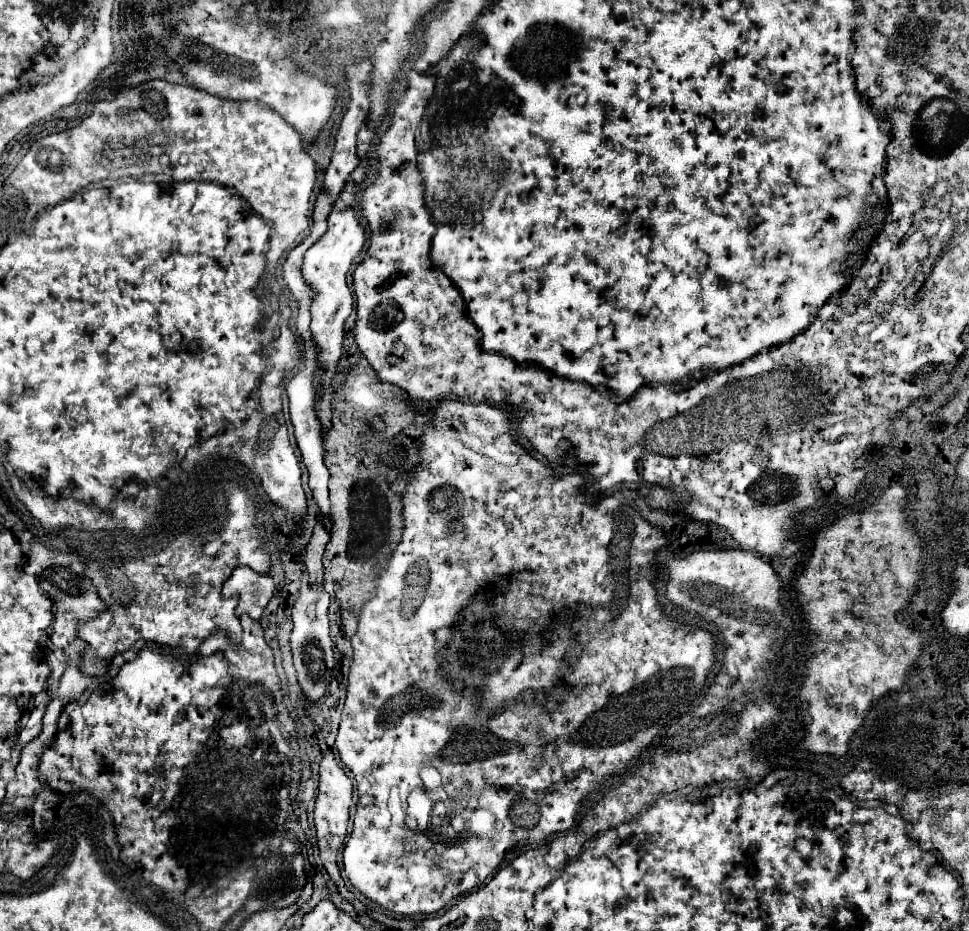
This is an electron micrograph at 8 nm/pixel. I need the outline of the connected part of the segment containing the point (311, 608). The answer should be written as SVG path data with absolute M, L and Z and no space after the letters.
M307 572L301 580L301 596L293 606L293 632L291 632L291 652L293 652L293 664L297 670L299 686L309 702L319 702L327 696L327 688L331 682L331 672L335 666L333 660L333 644L329 636L329 594L319 588L311 586L307 580Z

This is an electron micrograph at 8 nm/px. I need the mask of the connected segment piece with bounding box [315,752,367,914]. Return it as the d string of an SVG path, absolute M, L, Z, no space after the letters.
M327 752L319 764L319 794L315 800L315 828L317 828L317 844L319 844L319 852L321 852L321 862L327 870L327 874L331 876L331 880L337 884L339 894L345 900L349 900L359 912L365 914L367 912L365 904L351 896L351 892L345 888L345 882L341 880L341 874L337 868L337 852L339 852L339 846L345 842L345 834L347 834L351 798L353 798L353 782L347 778L343 768L337 764L333 752Z

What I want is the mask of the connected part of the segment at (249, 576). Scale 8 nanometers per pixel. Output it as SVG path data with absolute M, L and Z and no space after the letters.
M239 566L233 570L233 574L223 584L223 598L236 596L239 604L235 608L235 614L249 614L253 620L259 620L263 616L265 606L269 604L273 596L273 578L255 574L247 566Z

